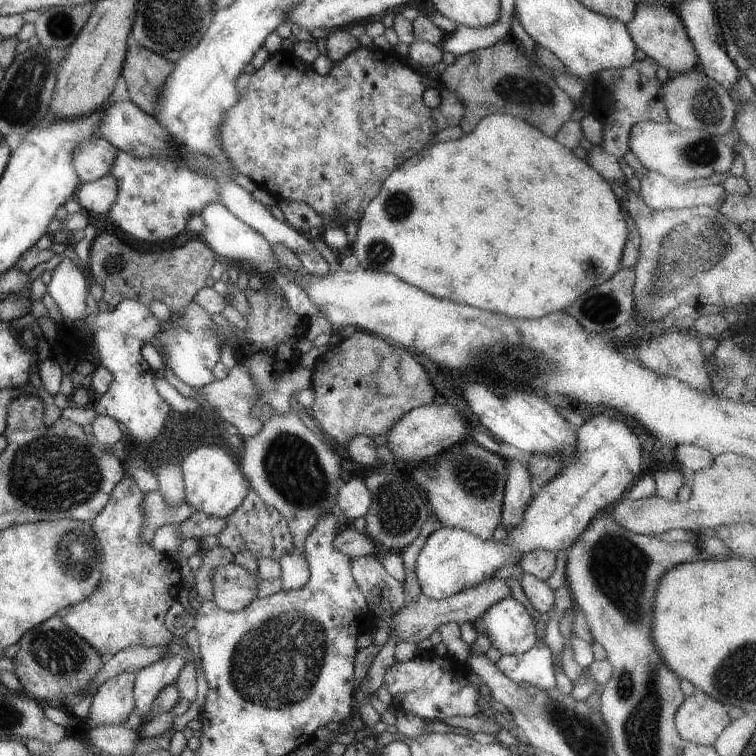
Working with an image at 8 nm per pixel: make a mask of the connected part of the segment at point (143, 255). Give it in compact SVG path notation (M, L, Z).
M99 231L89 246L86 275L89 281L103 288L102 298L109 309L125 298L134 297L146 308L151 301L161 301L170 312L179 312L193 300L195 292L206 286L205 278L210 276L216 259L216 254L199 239L171 250L138 252L118 235Z

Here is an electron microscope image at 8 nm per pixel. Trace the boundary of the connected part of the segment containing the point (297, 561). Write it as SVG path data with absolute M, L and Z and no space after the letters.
M291 550L283 552L279 558L281 580L281 591L299 590L309 580L309 567L305 560L304 552Z

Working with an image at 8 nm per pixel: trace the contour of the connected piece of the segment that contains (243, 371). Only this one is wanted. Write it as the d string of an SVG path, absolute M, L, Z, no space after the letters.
M235 364L225 378L214 379L195 389L221 419L237 428L240 438L255 436L262 427L263 422L251 416L251 406L259 398L259 392L255 390L247 368Z

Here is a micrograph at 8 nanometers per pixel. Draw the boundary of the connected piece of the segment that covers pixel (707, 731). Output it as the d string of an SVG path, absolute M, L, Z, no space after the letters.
M695 691L683 699L675 711L674 725L683 743L712 745L729 724L729 707Z

